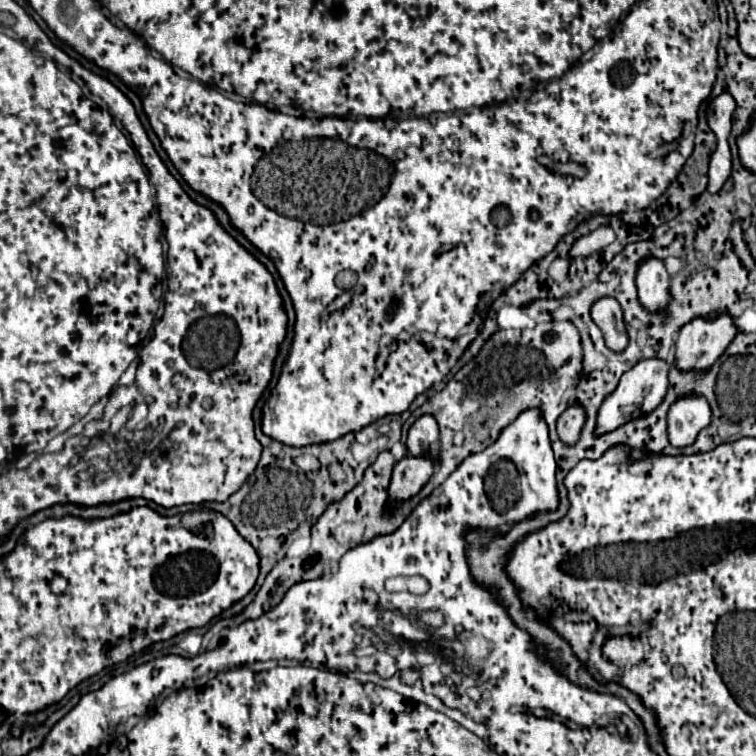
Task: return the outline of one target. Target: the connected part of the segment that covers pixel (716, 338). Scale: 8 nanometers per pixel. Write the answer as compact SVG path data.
M718 314L710 318L696 316L688 324L684 324L680 330L680 336L676 340L676 360L674 362L678 362L680 370L706 370L718 360L718 356L734 340L736 332L738 332L736 322L730 314Z

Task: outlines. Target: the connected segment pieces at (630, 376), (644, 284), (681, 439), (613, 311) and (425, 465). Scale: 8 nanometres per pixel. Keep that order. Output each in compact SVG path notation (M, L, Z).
M646 358L636 362L630 370L626 370L620 376L620 382L616 388L604 398L600 412L598 412L598 422L596 422L596 434L604 434L614 430L614 426L622 426L622 422L628 422L634 414L642 414L646 410L654 410L658 402L662 402L668 386L668 362L662 358Z
M650 256L640 260L636 270L636 286L638 286L640 304L644 308L652 312L662 310L670 302L668 284L670 284L670 276L660 258Z
M690 394L678 398L668 410L668 438L672 446L688 446L698 430L710 424L710 406L704 396Z
M608 296L596 300L590 308L590 316L592 316L594 324L602 330L606 346L614 352L622 352L626 348L628 338L626 338L622 308L620 308L618 300L608 298Z
M404 456L394 464L390 482L390 502L408 500L418 494L420 488L432 476L434 460L430 456Z

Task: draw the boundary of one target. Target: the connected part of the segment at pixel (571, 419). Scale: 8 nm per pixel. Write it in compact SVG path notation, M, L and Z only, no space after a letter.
M570 406L558 418L558 436L566 444L574 444L580 438L580 430L586 422L586 410L582 406Z

